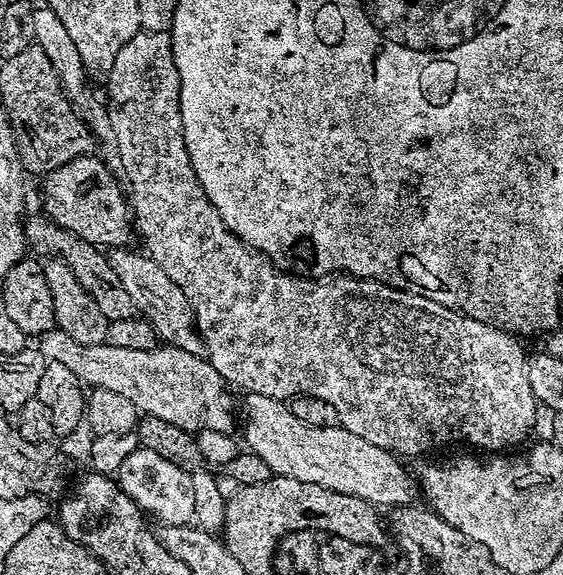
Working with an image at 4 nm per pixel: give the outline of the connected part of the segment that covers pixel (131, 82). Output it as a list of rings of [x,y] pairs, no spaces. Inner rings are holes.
[[[143,31],[137,34],[133,40],[129,41],[124,47],[124,51],[120,51],[120,55],[116,57],[116,63],[112,71],[108,75],[108,82],[110,81],[110,101],[108,97],[108,108],[110,111],[110,122],[112,123],[112,131],[116,131],[116,147],[120,155],[120,163],[122,164],[122,173],[126,181],[130,184],[130,197],[128,193],[128,205],[132,210],[132,225],[138,233],[142,236],[142,241],[146,244],[145,252],[152,258],[152,260],[162,268],[164,275],[168,275],[168,279],[172,279],[172,283],[176,283],[176,287],[180,287],[180,291],[184,291],[184,295],[188,295],[188,303],[192,307],[194,317],[197,318],[199,326],[202,331],[202,339],[204,342],[204,353],[210,361],[212,367],[219,372],[219,375],[229,383],[231,386],[239,385],[240,388],[246,389],[247,394],[255,393],[256,395],[264,395],[268,399],[276,399],[277,401],[289,402],[295,397],[315,397],[316,399],[324,399],[324,403],[332,403],[332,407],[336,407],[336,411],[340,415],[340,426],[349,431],[352,435],[356,435],[360,439],[368,439],[368,443],[372,443],[376,447],[380,447],[384,451],[395,455],[406,457],[422,457],[425,453],[434,453],[437,449],[446,449],[449,445],[467,445],[470,449],[483,449],[486,453],[494,453],[490,455],[502,455],[505,449],[514,449],[530,432],[534,429],[534,424],[538,421],[538,412],[540,406],[538,400],[534,398],[532,391],[532,383],[528,383],[528,371],[526,366],[528,364],[528,353],[525,353],[520,346],[517,345],[517,340],[511,339],[509,336],[503,335],[498,331],[491,331],[489,328],[483,327],[469,319],[463,319],[458,315],[451,315],[446,311],[435,311],[433,308],[427,307],[425,304],[413,305],[410,301],[401,301],[398,295],[390,295],[394,297],[350,297],[354,293],[355,280],[346,275],[341,278],[342,282],[339,285],[317,285],[314,281],[309,281],[306,277],[293,277],[295,274],[290,271],[279,271],[271,262],[267,261],[265,257],[251,251],[244,242],[238,240],[236,234],[228,231],[228,227],[224,223],[224,219],[220,219],[220,215],[216,211],[216,207],[212,207],[212,203],[208,199],[208,195],[204,195],[204,187],[200,187],[200,183],[196,179],[196,175],[192,171],[192,159],[188,159],[188,151],[186,144],[182,138],[182,124],[180,123],[180,75],[176,71],[176,63],[172,55],[172,47],[170,46],[170,34],[166,31]]]

